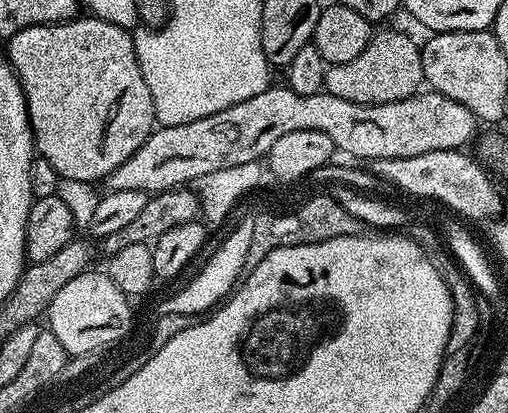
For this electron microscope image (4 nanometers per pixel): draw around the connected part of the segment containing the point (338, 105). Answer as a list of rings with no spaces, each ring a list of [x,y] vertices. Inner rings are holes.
[[[269,86],[262,90],[262,94],[254,94],[254,98],[246,98],[246,102],[238,102],[218,114],[210,114],[206,118],[198,118],[182,126],[157,127],[146,138],[146,142],[142,142],[142,146],[134,150],[134,154],[126,162],[122,162],[122,166],[118,166],[118,170],[106,177],[106,188],[109,192],[142,190],[149,194],[182,188],[214,171],[259,161],[268,155],[278,138],[294,130],[318,130],[329,135],[330,142],[334,142],[334,146],[341,153],[344,151],[348,156],[357,156],[360,160],[371,162],[382,158],[414,158],[414,154],[430,154],[430,150],[461,149],[473,135],[473,138],[477,135],[476,127],[476,116],[470,110],[466,110],[462,102],[454,102],[442,93],[431,90],[421,90],[416,95],[402,98],[398,102],[359,104],[346,102],[346,98],[338,98],[326,91],[318,94],[294,94],[294,90],[287,86]]]

